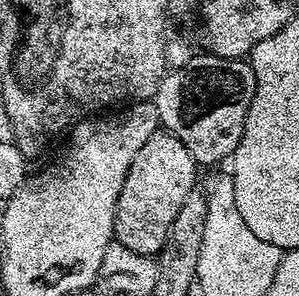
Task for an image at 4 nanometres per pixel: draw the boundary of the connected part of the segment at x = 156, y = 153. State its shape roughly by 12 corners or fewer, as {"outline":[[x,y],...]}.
{"outline":[[160,131],[133,155],[115,237],[162,251],[196,188],[193,155]]}

